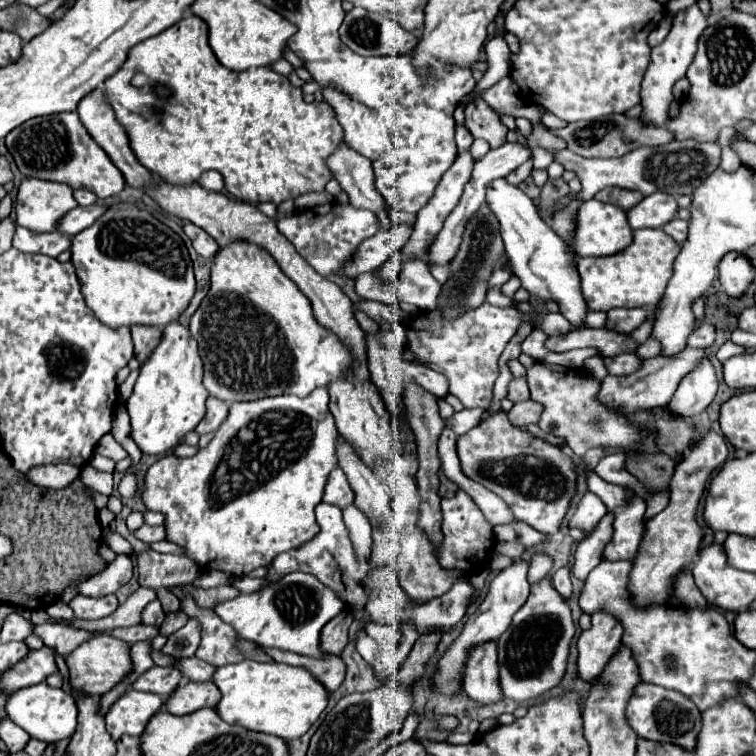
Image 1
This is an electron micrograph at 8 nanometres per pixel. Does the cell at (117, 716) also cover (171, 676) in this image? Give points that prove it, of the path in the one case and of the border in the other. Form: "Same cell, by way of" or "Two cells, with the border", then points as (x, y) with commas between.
Two cells, with the border (131, 688), (141, 692), (155, 693), (156, 695), (159, 695), (164, 701)

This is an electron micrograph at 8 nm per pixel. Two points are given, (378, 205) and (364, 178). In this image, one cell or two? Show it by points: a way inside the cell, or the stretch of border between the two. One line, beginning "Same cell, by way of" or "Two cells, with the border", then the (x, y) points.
Same cell, by way of (368, 193)

